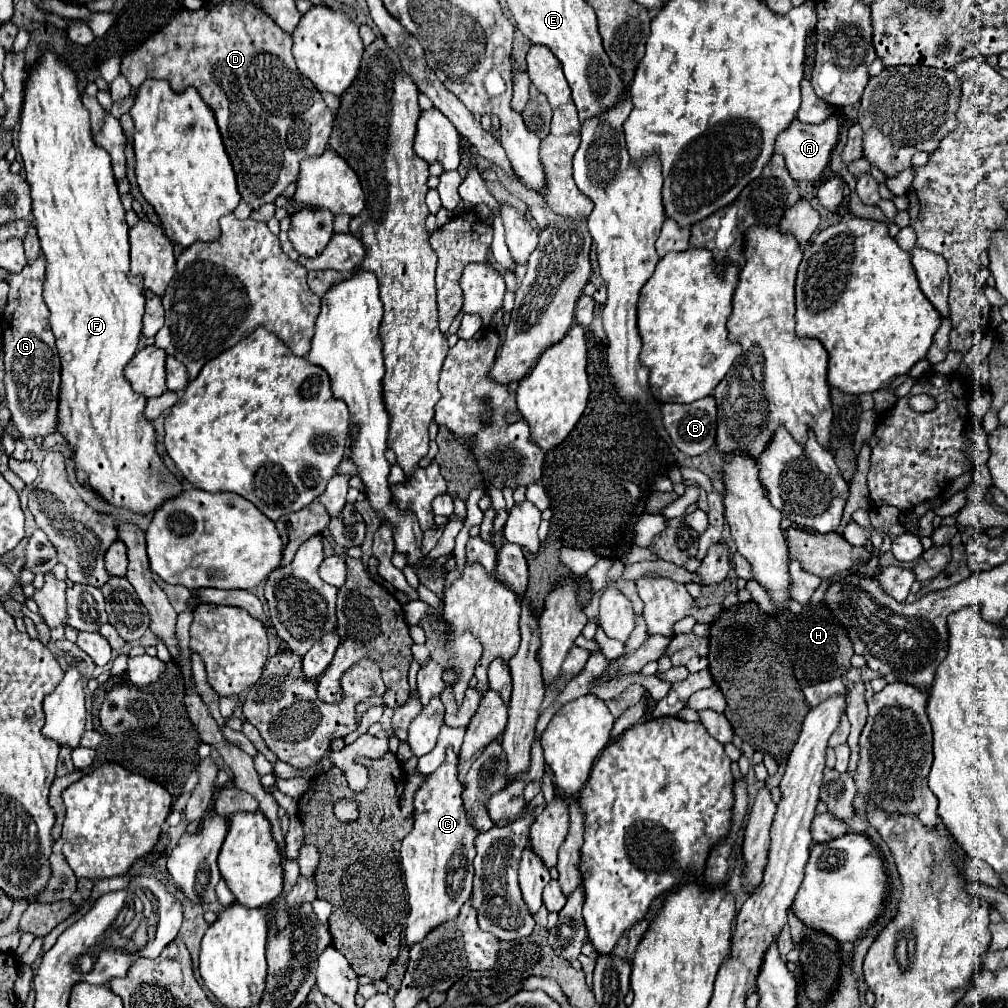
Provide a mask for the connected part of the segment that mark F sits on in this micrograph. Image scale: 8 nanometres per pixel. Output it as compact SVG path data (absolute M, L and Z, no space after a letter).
M46 51L38 63L30 69L30 77L26 77L26 89L24 89L24 105L22 105L22 121L20 121L20 133L18 133L18 151L22 155L22 163L26 169L26 181L32 189L32 213L38 225L38 237L40 237L40 247L46 257L46 277L44 277L44 301L50 309L50 329L56 337L56 347L58 355L62 361L62 385L60 385L60 395L58 395L58 433L66 439L72 455L70 459L74 461L74 471L76 479L80 485L88 485L94 493L98 493L104 501L118 509L128 509L138 515L148 515L154 513L164 505L164 501L170 501L178 497L184 487L178 481L178 477L164 465L160 453L156 451L156 429L154 425L144 417L144 407L146 407L146 397L138 395L132 391L130 383L124 379L124 369L132 361L132 357L138 351L138 341L142 335L142 315L144 315L144 287L142 281L138 281L136 275L130 273L130 243L128 243L128 225L124 219L124 207L120 203L120 195L116 189L116 179L112 173L112 163L110 155L96 147L90 131L90 117L88 111L84 109L80 101L80 91L78 91L78 81L76 75L70 67L66 67L54 53Z

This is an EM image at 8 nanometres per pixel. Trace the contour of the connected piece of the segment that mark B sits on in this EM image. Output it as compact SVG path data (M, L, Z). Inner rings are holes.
M704 397L700 401L694 401L692 405L678 405L678 403L664 403L662 405L662 423L668 431L672 443L684 453L684 455L702 455L716 443L716 403L714 397Z

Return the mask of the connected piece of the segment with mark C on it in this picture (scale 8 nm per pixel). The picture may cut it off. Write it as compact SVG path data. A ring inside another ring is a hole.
M446 747L444 763L434 773L430 773L414 793L414 825L412 831L402 839L400 847L410 905L406 923L408 945L422 941L436 925L456 919L460 907L472 895L472 859L476 855L474 839L478 837L478 829L468 823L462 791L464 785L458 779L458 755L452 751L452 747Z

